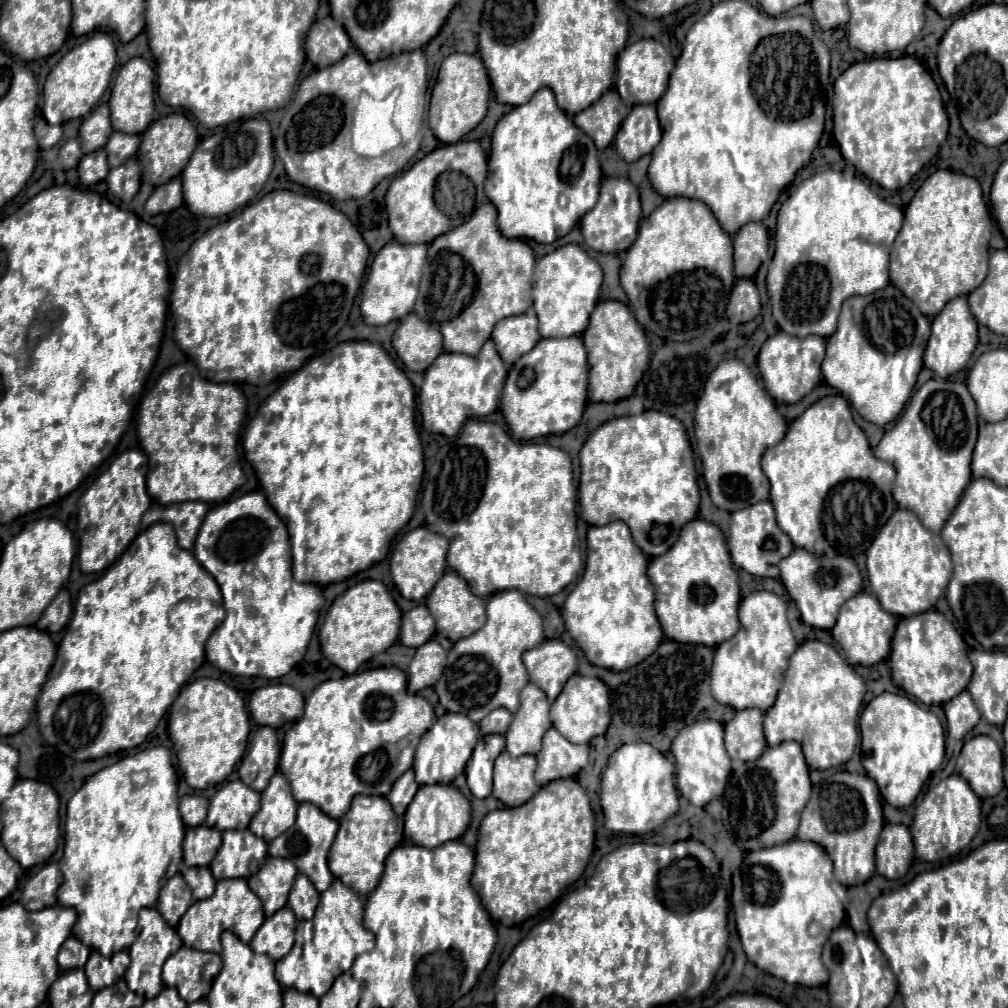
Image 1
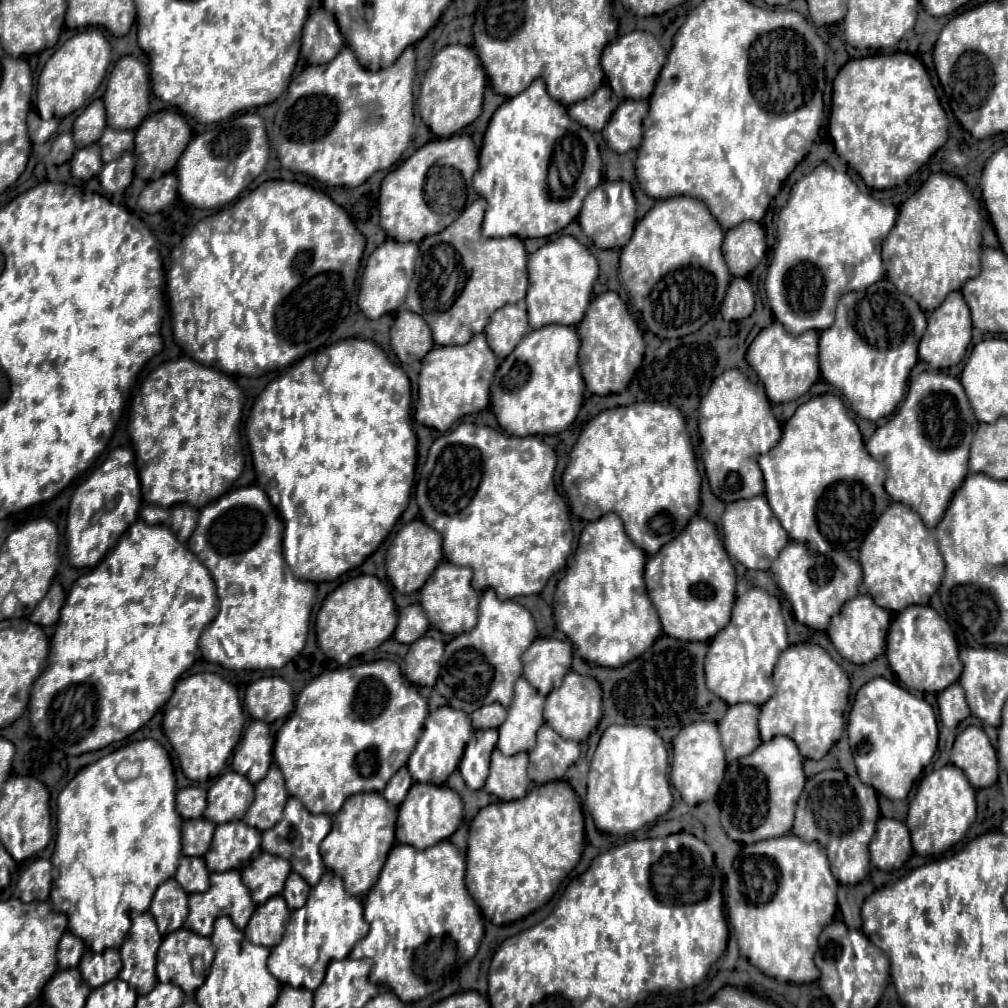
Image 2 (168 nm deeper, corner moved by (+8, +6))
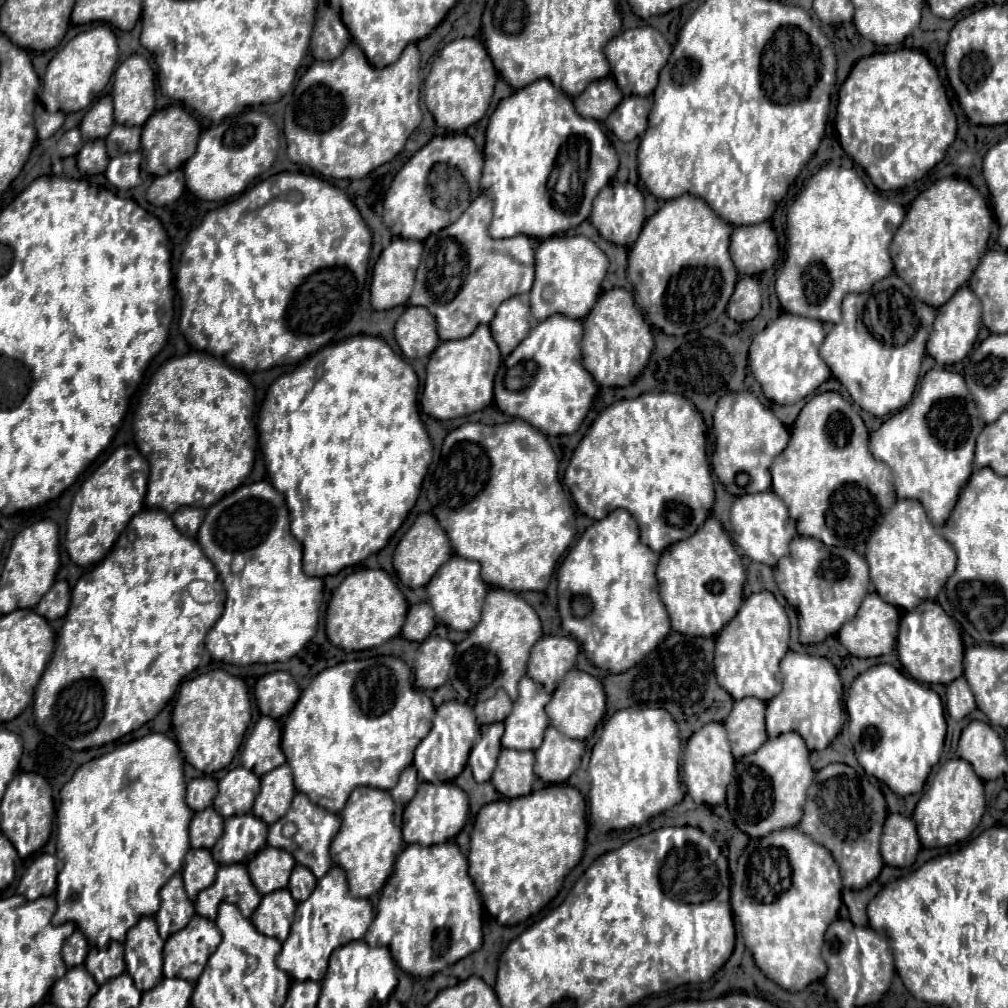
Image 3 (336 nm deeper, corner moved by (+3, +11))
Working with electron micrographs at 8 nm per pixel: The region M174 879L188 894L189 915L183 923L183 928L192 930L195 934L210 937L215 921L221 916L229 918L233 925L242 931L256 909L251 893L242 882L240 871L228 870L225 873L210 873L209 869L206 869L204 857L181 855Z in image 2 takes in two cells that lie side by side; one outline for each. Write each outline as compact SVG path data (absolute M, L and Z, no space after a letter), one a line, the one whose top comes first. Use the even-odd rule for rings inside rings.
M181 855L174 879L188 895L209 890L210 872L206 869L204 857Z
M228 870L225 873L210 873L209 890L188 895L189 915L183 923L183 928L192 930L195 934L210 937L217 918L226 916L239 930L247 926L256 905L251 898L251 893L242 882L240 871Z

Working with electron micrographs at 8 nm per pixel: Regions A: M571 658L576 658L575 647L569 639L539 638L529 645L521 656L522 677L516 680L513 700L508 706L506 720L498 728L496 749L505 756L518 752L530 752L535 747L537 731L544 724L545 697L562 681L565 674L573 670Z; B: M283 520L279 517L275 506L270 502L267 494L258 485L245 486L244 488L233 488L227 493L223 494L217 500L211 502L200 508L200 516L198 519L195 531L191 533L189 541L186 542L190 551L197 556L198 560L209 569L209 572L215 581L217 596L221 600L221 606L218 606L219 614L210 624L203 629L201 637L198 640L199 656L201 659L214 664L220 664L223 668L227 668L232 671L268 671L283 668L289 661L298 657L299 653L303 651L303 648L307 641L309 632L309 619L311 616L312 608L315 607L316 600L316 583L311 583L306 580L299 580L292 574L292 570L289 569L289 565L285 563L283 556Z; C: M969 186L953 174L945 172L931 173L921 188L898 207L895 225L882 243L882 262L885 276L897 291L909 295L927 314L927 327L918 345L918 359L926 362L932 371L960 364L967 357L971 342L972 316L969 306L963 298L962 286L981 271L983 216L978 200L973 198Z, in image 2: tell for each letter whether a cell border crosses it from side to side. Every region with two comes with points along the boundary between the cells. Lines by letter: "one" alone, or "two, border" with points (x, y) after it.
A: two, border (522, 677), (533, 686), (544, 697)
B: one
C: two, border (960, 291), (953, 290), (936, 308), (927, 314)

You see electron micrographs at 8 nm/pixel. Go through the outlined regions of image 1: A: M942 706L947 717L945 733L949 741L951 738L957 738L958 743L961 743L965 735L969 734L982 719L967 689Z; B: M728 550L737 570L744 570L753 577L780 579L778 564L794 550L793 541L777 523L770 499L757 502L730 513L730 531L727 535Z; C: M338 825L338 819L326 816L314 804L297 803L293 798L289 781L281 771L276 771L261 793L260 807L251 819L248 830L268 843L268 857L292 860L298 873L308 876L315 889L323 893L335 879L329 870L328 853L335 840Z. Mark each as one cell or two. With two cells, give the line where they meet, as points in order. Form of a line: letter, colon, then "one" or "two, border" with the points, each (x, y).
A: one
B: one
C: two, border (298, 803), (292, 825), (267, 842)

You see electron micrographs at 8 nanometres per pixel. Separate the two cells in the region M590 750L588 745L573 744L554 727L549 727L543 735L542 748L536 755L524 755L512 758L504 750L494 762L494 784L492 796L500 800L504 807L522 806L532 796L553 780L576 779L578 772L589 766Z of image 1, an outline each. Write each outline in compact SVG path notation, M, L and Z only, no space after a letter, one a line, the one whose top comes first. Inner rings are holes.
M549 727L547 733L543 735L542 748L536 754L535 781L538 786L542 787L549 784L549 782L553 782L553 780L564 778L576 779L578 772L589 766L589 757L590 750L588 745L573 744L554 727Z
M504 750L494 762L492 796L504 807L522 806L539 792L535 781L536 755L512 758Z

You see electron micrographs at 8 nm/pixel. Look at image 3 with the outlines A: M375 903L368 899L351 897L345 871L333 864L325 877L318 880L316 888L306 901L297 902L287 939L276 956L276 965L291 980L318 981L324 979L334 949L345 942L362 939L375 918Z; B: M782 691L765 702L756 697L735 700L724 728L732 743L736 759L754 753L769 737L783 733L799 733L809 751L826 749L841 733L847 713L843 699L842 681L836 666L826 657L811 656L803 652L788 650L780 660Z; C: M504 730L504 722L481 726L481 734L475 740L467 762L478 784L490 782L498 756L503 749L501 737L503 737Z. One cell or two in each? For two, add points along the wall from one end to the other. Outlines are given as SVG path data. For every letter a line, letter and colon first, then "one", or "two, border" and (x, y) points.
A: one
B: two, border (767, 702), (764, 712), (764, 725), (768, 737)
C: one

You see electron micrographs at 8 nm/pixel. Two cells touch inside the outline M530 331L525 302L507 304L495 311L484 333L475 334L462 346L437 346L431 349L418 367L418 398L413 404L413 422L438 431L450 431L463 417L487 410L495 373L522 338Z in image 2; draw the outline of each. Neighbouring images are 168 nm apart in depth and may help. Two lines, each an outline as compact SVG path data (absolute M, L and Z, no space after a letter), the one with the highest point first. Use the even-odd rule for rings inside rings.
M525 302L507 304L495 311L485 325L484 334L497 361L505 360L530 331Z
M484 333L475 334L462 346L437 346L431 349L418 367L418 398L413 404L413 422L438 431L450 431L463 417L487 410L490 388L500 363L487 344Z

